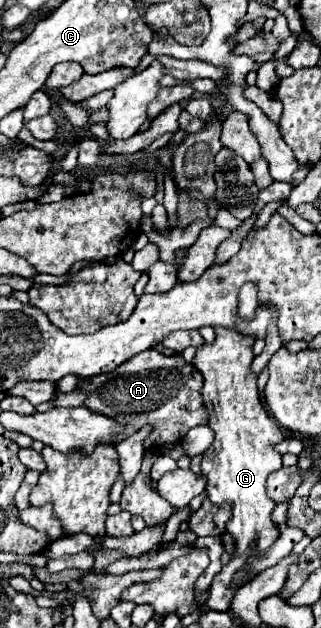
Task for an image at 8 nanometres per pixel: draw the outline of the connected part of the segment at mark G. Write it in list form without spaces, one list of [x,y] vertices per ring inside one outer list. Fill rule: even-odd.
[[[230,328],[214,330],[216,340],[204,344],[194,358],[196,368],[200,368],[204,376],[202,398],[210,412],[208,426],[216,434],[214,442],[204,452],[202,474],[208,482],[206,490],[210,502],[218,506],[232,504],[232,518],[226,524],[226,532],[234,540],[234,556],[264,552],[272,546],[276,536],[280,536],[280,528],[272,522],[276,502],[266,494],[266,478],[282,468],[282,456],[274,450],[274,444],[280,444],[284,434],[260,402],[256,374],[250,370],[254,340]]]

